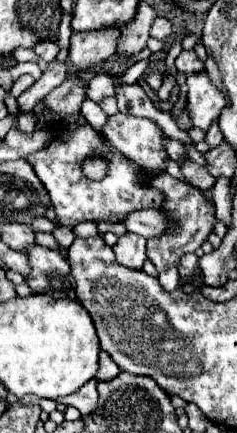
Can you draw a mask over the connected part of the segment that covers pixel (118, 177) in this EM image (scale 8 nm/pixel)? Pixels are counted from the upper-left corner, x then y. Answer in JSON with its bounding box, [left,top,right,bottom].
[25,124,163,226]

